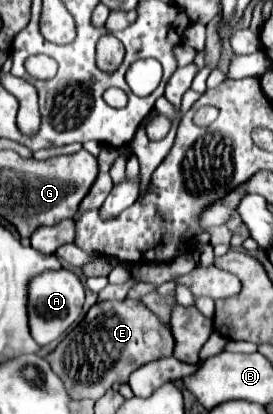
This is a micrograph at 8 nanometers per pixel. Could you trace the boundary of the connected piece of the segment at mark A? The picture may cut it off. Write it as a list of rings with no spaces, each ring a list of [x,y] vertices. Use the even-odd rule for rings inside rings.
[[[56,270],[44,272],[42,276],[34,278],[30,284],[30,332],[40,346],[46,346],[60,338],[62,332],[80,316],[84,304],[84,286],[76,274],[70,270]]]

